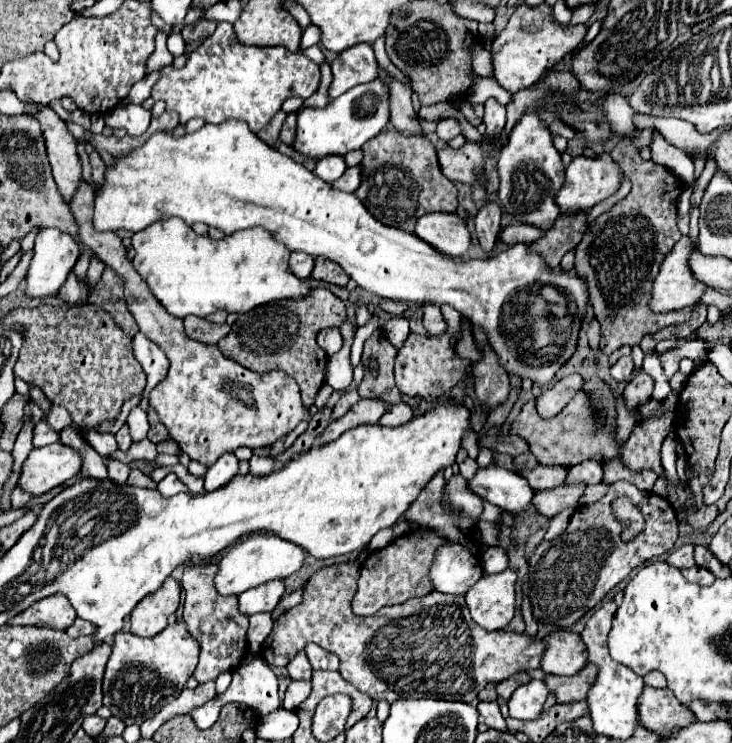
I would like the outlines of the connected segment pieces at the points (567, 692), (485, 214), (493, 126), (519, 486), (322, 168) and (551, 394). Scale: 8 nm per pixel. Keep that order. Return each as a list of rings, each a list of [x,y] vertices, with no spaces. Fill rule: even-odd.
[[[586,665],[576,675],[570,677],[548,675],[546,685],[556,695],[558,703],[572,703],[586,697],[586,689],[590,689],[590,685],[594,683],[594,673],[596,673],[594,665]]]
[[[486,201],[486,205],[482,209],[478,209],[476,217],[474,217],[474,227],[476,227],[476,235],[480,239],[480,245],[484,251],[490,251],[498,239],[498,231],[500,231],[500,207],[494,201]]]
[[[488,99],[484,103],[486,115],[484,115],[484,123],[486,123],[486,135],[496,135],[504,129],[506,125],[506,107],[500,105],[496,99]]]
[[[490,465],[486,469],[478,469],[476,477],[468,481],[468,485],[482,499],[506,509],[514,517],[520,517],[526,509],[534,507],[534,489],[522,475],[504,467]]]
[[[338,155],[322,157],[322,159],[318,161],[318,165],[316,165],[316,175],[318,175],[320,179],[324,179],[326,183],[336,181],[344,171],[346,171],[344,157],[338,157]]]
[[[572,373],[564,379],[560,379],[552,389],[548,389],[544,395],[536,399],[536,409],[544,419],[550,419],[562,411],[578,391],[584,387],[584,377],[578,373]]]

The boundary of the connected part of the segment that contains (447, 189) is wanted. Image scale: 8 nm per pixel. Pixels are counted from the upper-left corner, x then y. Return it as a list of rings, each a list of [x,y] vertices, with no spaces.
[[[382,131],[364,147],[364,177],[356,191],[364,207],[384,225],[412,231],[418,217],[434,211],[456,211],[456,185],[442,173],[436,149],[425,137],[406,136],[400,131]]]

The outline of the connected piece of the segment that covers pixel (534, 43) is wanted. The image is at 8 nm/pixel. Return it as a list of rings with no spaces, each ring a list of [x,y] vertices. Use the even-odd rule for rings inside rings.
[[[544,3],[538,7],[518,5],[512,13],[506,29],[496,35],[492,43],[494,57],[494,79],[510,93],[520,89],[528,89],[538,83],[558,61],[574,53],[580,45],[584,45],[584,37],[588,33],[586,25],[560,25],[556,23],[552,9]],[[542,19],[542,27],[540,27]]]

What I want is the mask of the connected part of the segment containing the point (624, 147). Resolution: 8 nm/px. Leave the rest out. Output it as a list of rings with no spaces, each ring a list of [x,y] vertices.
[[[630,137],[620,139],[610,155],[620,163],[624,175],[632,183],[632,191],[618,201],[610,211],[592,221],[576,247],[576,273],[588,279],[590,305],[602,327],[600,349],[612,355],[622,345],[638,345],[646,333],[656,333],[668,325],[688,321],[700,303],[670,313],[654,313],[650,309],[652,283],[664,257],[682,237],[676,225],[678,197],[684,191],[684,181],[666,165],[640,157]]]

